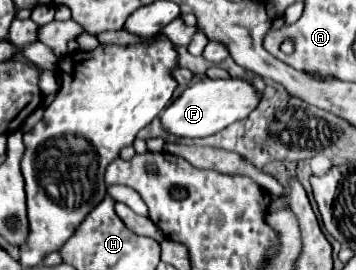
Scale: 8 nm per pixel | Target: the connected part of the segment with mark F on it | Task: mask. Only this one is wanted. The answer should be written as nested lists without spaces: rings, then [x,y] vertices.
[[[205,78],[197,84],[191,84],[177,100],[173,100],[161,114],[161,122],[175,136],[203,138],[203,136],[217,134],[229,124],[247,118],[253,112],[253,108],[257,108],[257,104],[259,104],[259,94],[249,80],[245,78],[227,78],[227,80]]]

